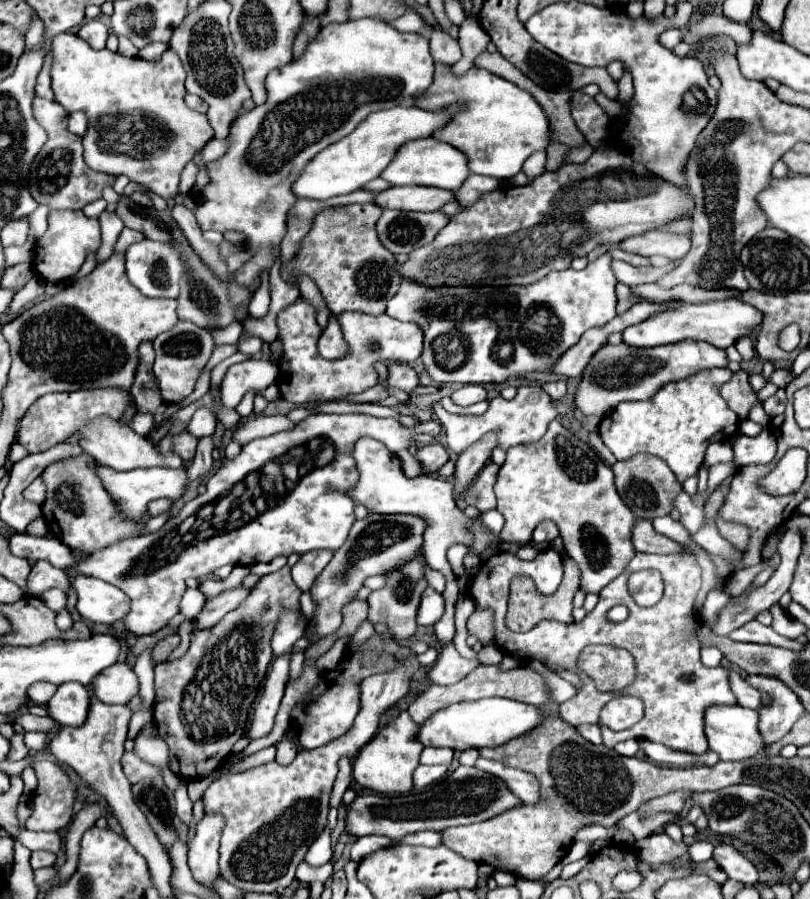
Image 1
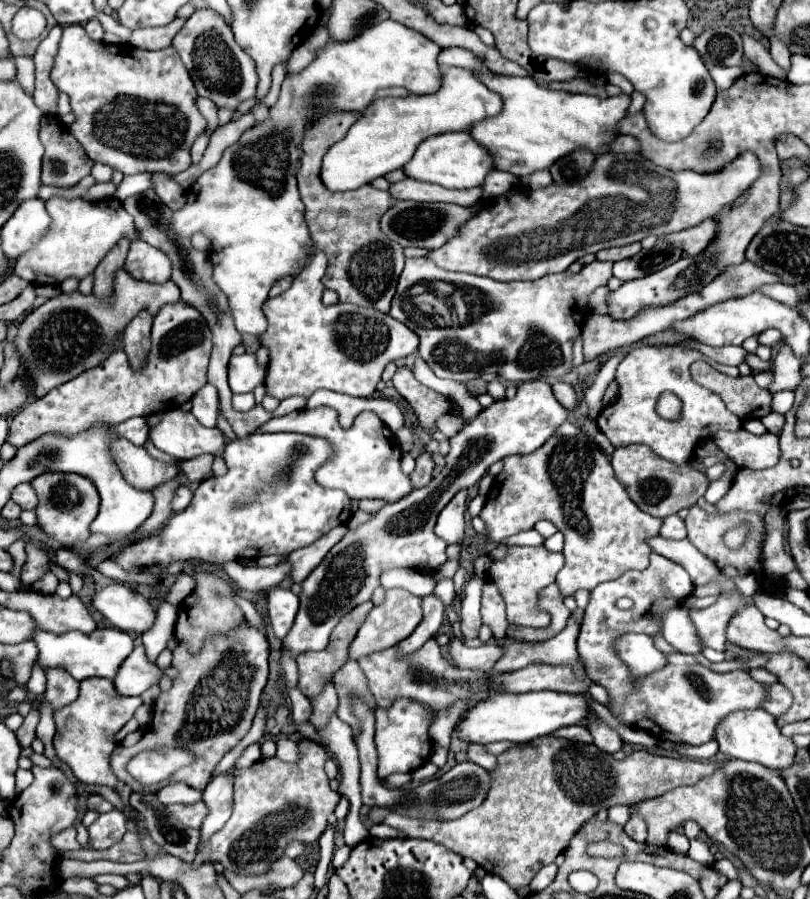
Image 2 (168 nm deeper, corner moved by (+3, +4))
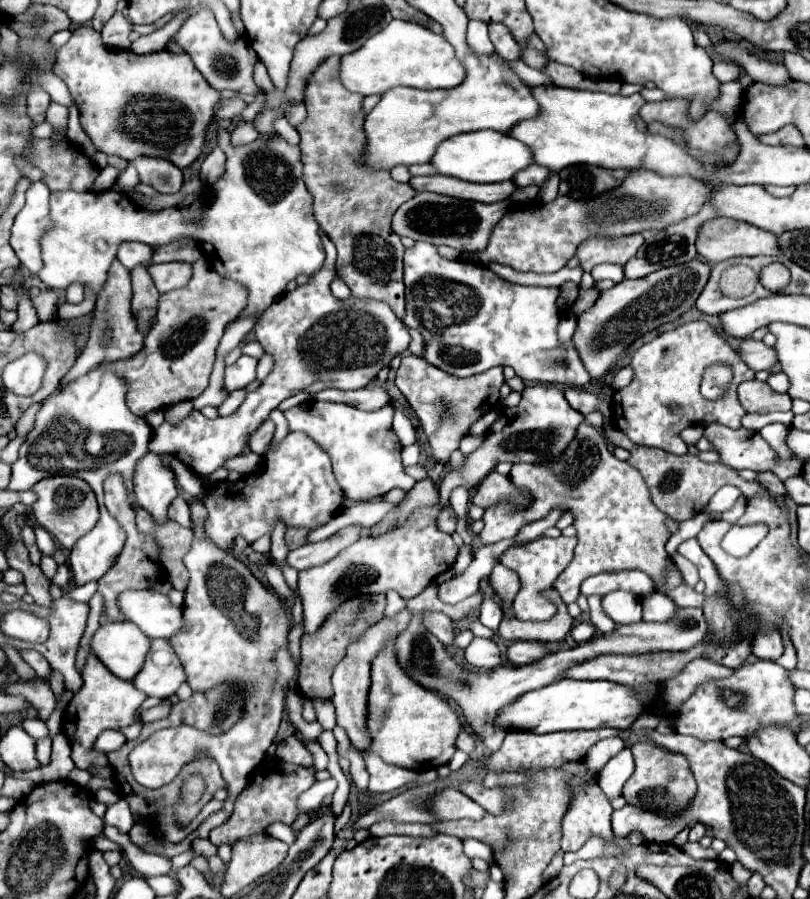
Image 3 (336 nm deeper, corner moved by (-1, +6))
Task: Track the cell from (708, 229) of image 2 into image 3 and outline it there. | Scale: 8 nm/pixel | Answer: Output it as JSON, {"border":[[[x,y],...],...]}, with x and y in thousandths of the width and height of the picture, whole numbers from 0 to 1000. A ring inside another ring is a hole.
{"border":[[[879,242],[879,245],[869,247],[867,254],[862,256],[859,276],[862,276],[864,285],[869,289],[874,289],[877,294],[884,294],[884,291],[891,291],[899,287],[909,287],[909,285],[938,285],[938,283],[960,285],[965,280],[963,271],[960,271],[960,263],[956,263],[953,258],[943,258],[926,249],[919,249],[911,245],[899,245],[899,242]]]}

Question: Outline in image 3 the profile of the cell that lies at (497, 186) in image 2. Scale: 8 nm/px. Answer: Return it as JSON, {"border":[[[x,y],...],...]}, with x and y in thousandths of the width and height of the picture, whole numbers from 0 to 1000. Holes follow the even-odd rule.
{"border":[[[657,182],[657,187],[649,187],[647,191],[642,191],[642,196],[637,196],[637,205],[642,205],[642,207],[657,207],[657,205],[667,207],[677,200],[679,194],[681,194],[679,187],[667,185],[667,182]]]}

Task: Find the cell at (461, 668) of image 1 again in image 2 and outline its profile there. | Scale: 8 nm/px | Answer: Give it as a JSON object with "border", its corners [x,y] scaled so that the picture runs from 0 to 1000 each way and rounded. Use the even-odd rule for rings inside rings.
{"border":[[[558,710],[553,716],[553,727],[563,743],[602,747],[607,745],[612,734],[620,730],[620,723],[612,714],[602,714],[593,721],[578,721],[565,710]]]}

